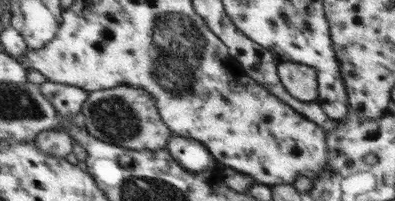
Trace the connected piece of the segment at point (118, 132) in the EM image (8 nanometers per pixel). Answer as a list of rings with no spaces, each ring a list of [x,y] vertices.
[[[120,85],[114,89],[90,92],[90,99],[84,105],[83,113],[89,133],[112,145],[124,146],[136,151],[158,151],[166,149],[173,136],[156,107],[158,101],[146,89],[132,85]]]

